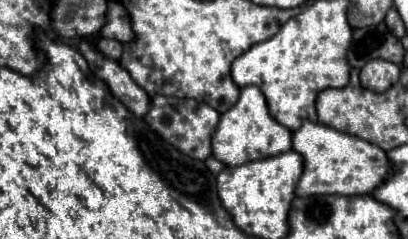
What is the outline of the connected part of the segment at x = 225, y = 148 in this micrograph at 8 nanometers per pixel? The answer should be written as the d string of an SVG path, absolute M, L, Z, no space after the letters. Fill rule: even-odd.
M246 86L246 90L240 90L238 102L220 116L220 122L212 134L212 156L226 166L240 166L250 160L276 156L288 152L290 148L290 130L286 130L286 126L278 126L278 122L270 118L266 110L266 98L262 98L258 86Z

